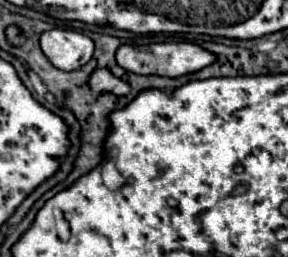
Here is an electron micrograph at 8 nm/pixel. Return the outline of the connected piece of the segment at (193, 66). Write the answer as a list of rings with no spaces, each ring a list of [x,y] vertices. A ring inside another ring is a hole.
[[[153,43],[153,45],[121,45],[117,49],[117,63],[131,73],[137,75],[161,75],[161,77],[183,77],[189,73],[197,73],[203,67],[217,61],[217,55],[203,49],[195,43]]]

